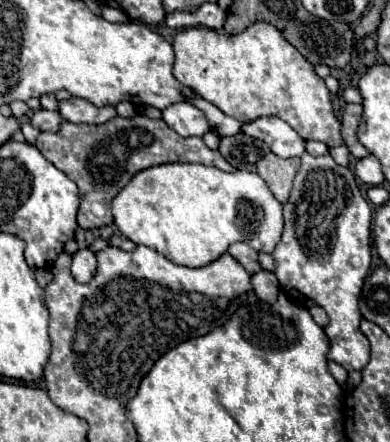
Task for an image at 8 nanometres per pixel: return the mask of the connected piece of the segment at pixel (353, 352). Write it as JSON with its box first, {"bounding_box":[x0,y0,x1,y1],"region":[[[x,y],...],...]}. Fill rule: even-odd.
{"bounding_box":[274,153,372,371],"region":[[[304,153],[300,159],[302,159],[302,167],[294,177],[290,199],[284,205],[284,233],[274,249],[274,259],[276,259],[274,273],[284,289],[300,291],[302,295],[306,295],[326,311],[328,325],[324,327],[324,333],[330,341],[328,359],[340,363],[346,371],[352,369],[360,371],[370,357],[368,339],[360,331],[362,315],[358,311],[358,297],[372,261],[370,234],[372,209],[360,195],[356,179],[348,167],[340,167],[330,155],[314,157],[310,153]]]}

